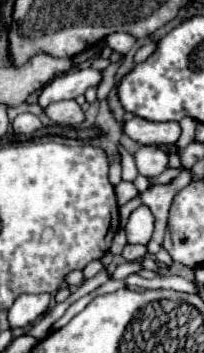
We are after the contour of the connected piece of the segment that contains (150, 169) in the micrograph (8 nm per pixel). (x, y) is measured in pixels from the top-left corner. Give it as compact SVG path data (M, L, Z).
M141 146L135 152L135 164L139 174L147 178L157 178L167 168L167 154L157 146Z

